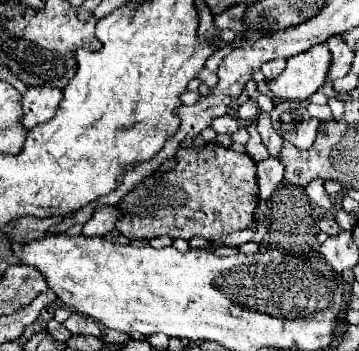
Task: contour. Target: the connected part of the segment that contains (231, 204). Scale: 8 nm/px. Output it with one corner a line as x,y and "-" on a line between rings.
208,143
204,149
178,149
178,165
168,173
154,173
136,185
120,205
126,217
116,223
118,231
130,241
154,239
168,235
186,239
200,235
208,241
218,235
228,235
252,225
252,213
258,203
256,163
246,153
224,149
218,143

